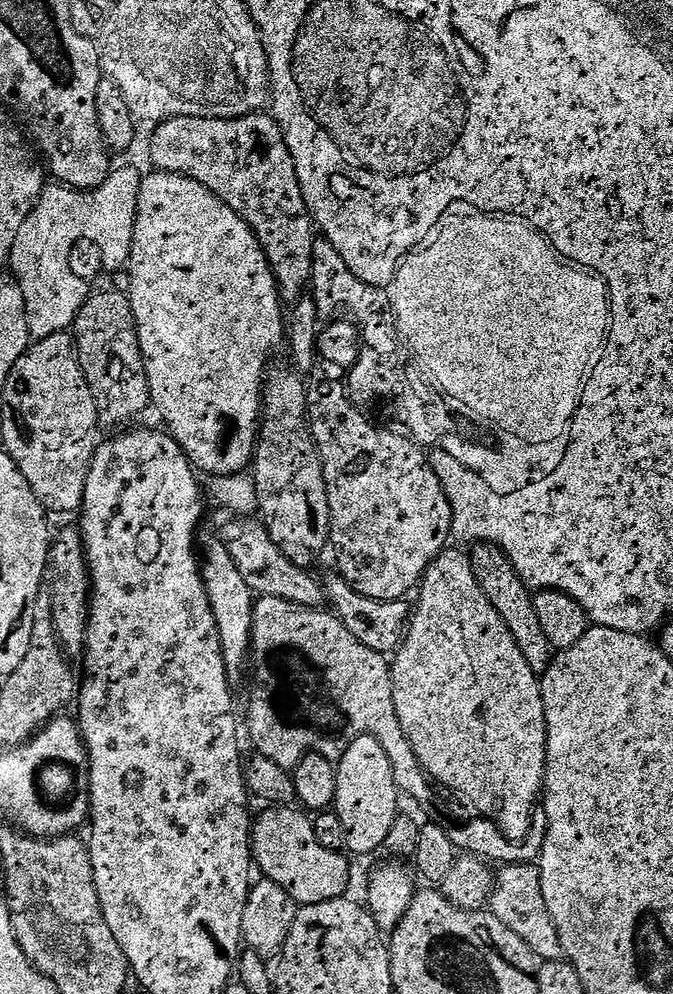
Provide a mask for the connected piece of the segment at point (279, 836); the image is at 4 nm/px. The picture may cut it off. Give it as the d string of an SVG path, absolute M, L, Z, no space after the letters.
M268 806L263 810L250 828L252 859L255 867L260 867L259 875L282 886L300 906L341 899L348 888L349 857L320 845L312 829L313 821L304 817L299 807Z

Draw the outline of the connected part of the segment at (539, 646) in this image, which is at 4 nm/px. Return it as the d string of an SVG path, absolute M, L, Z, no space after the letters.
M480 542L473 548L476 549L470 552L472 573L478 586L482 586L482 594L486 594L490 606L494 606L494 610L498 610L502 622L506 622L518 650L522 650L522 658L526 658L526 662L530 666L530 670L534 670L538 674L544 673L550 663L550 649L546 642L546 634L542 634L542 626L538 626L538 614L534 614L533 593L520 580L520 576L517 575L501 548L491 542Z

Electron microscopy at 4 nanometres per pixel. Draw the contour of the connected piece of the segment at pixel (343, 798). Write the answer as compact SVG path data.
M357 736L336 764L334 811L341 820L344 831L343 847L349 853L357 852L360 856L368 856L387 842L388 835L396 824L396 799L396 783L390 770L390 758L386 758L386 750L382 750L373 736Z

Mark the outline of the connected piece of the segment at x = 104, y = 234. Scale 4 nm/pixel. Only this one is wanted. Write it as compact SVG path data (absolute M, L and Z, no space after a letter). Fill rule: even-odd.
M120 168L113 171L102 182L102 186L91 190L69 190L64 186L45 187L37 195L32 212L24 217L22 226L14 238L14 246L10 257L11 275L26 298L26 326L30 326L33 341L50 338L50 334L68 332L76 323L76 315L80 307L86 303L90 295L88 284L72 269L72 247L79 240L85 240L96 247L100 255L100 264L104 268L123 269L128 263L128 255L132 249L134 238L134 222L136 221L136 203L140 193L141 173L132 168Z

